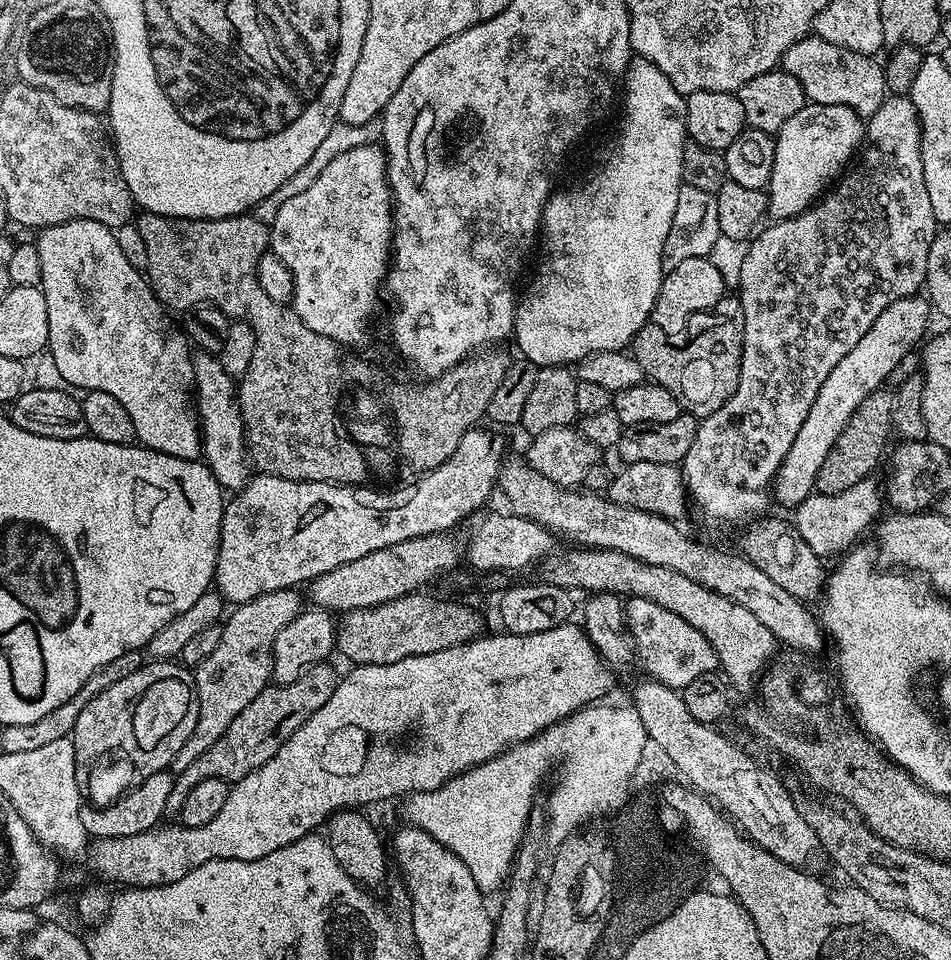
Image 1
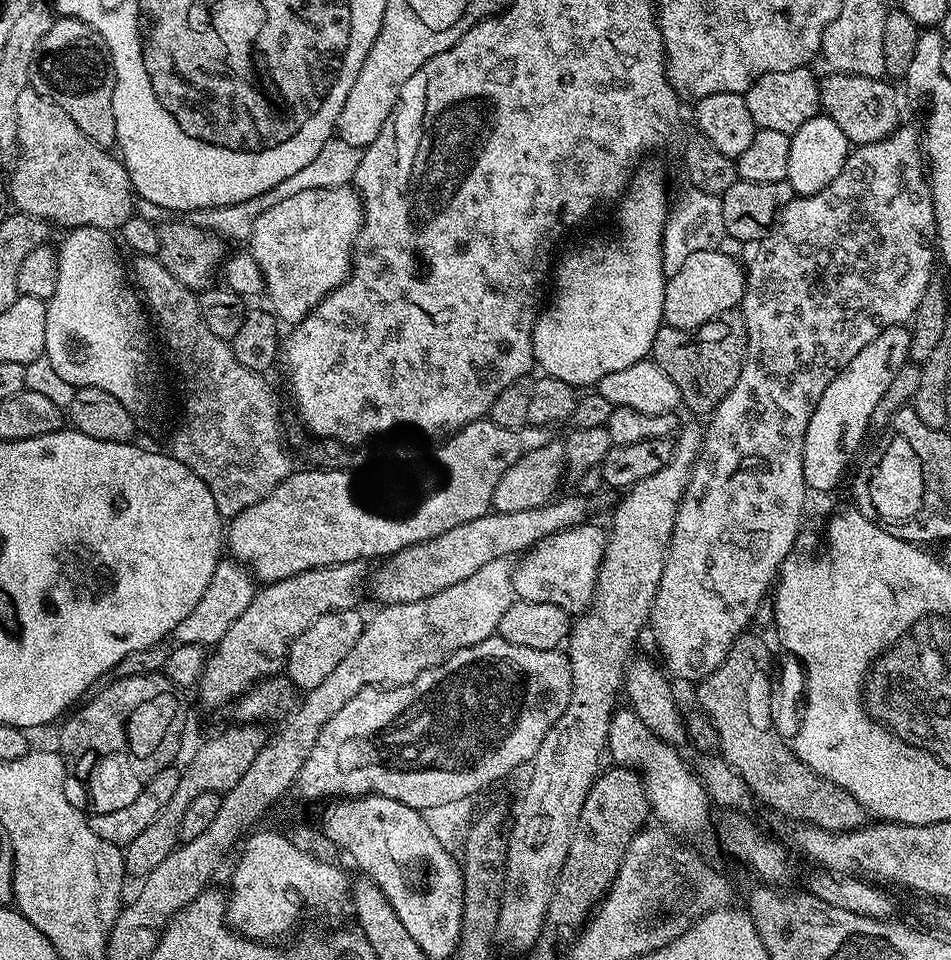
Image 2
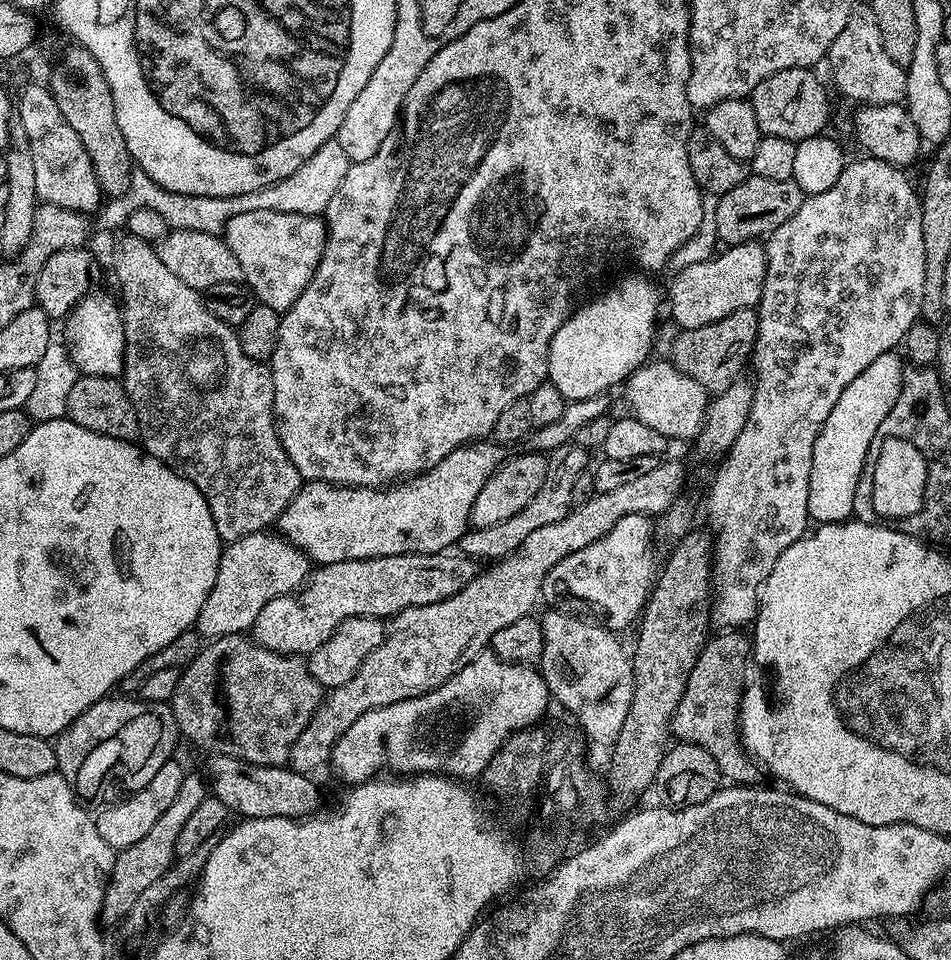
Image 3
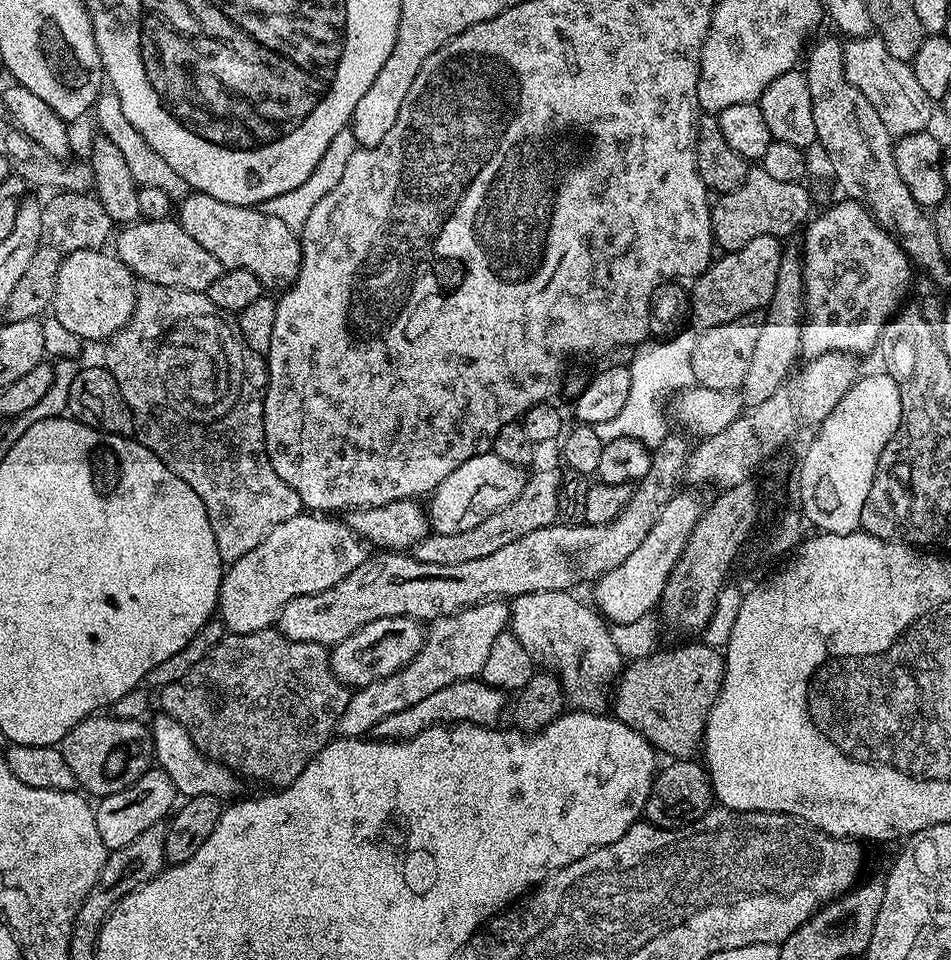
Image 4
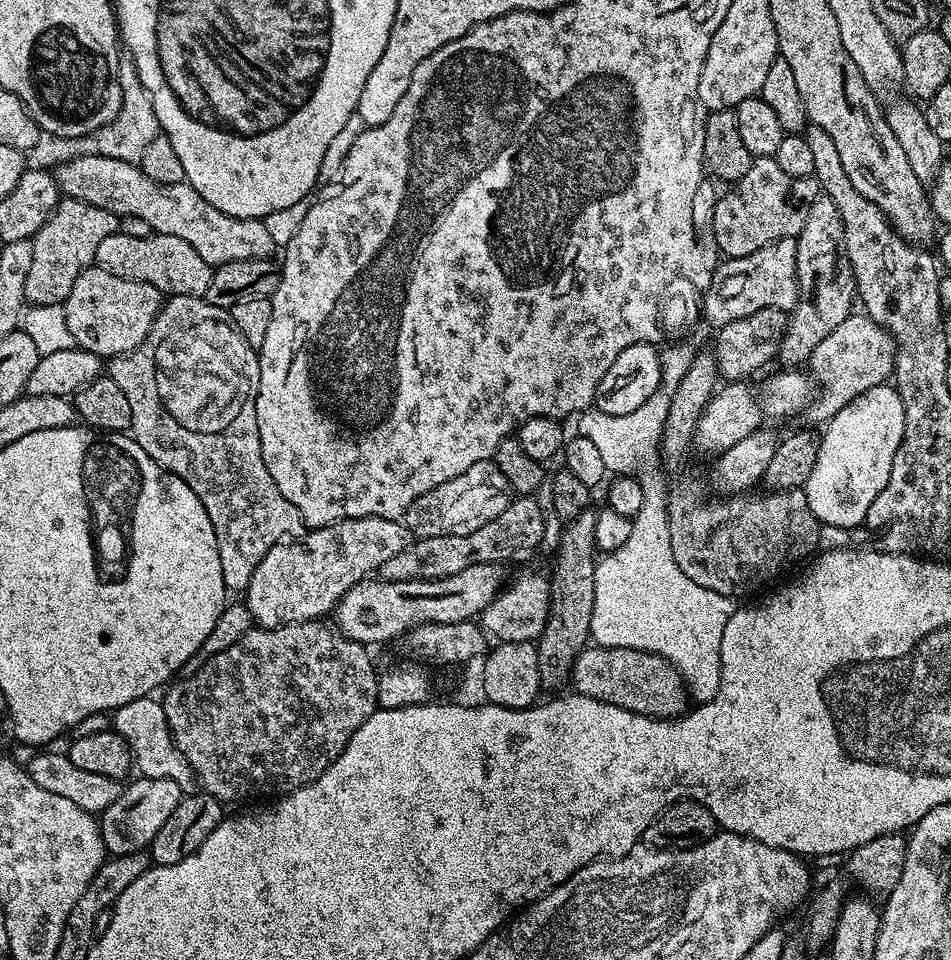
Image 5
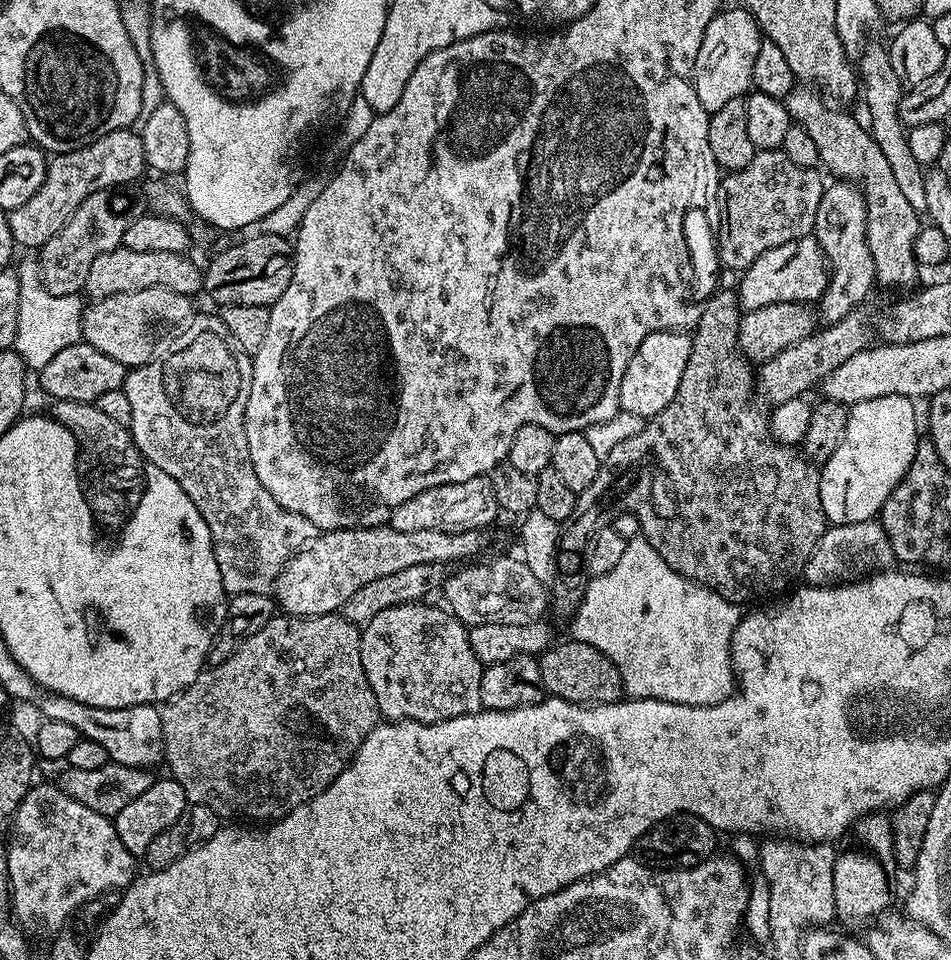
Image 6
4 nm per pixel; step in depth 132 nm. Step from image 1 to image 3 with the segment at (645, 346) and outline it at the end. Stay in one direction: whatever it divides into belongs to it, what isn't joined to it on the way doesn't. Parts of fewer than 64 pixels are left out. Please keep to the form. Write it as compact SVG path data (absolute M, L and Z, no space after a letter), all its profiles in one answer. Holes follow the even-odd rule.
M743 308L734 310L734 314L718 322L710 322L710 326L677 331L670 360L682 374L694 378L694 382L701 384L709 394L715 394L741 379L743 372L740 371L749 363L752 347L755 345L756 309Z

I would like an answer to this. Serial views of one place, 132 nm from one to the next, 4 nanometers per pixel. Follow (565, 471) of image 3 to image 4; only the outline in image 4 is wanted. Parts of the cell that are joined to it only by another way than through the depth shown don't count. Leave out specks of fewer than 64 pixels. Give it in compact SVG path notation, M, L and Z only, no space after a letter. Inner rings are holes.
M544 468L525 479L522 494L510 502L503 510L494 510L478 526L470 526L470 530L462 530L462 534L438 534L432 532L424 536L410 549L410 555L418 562L430 562L430 566L458 566L462 562L470 562L474 558L487 558L502 550L509 542L518 542L522 534L530 534L533 530L548 528L558 520L558 490L561 473L552 468Z

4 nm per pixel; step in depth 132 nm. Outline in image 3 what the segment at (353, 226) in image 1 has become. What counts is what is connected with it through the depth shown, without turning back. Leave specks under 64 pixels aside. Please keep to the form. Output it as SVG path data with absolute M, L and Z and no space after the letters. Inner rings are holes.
M250 210L230 218L222 233L225 242L234 250L234 258L242 262L243 283L252 289L257 301L270 310L287 312L306 290L310 278L324 257L328 230L320 216L286 214L278 210Z

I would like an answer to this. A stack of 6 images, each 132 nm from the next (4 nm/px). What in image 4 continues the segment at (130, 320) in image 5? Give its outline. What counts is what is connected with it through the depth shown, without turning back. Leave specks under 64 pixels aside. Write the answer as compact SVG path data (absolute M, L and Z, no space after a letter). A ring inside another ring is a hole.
M100 248L74 250L74 254L70 254L62 262L56 279L56 289L50 309L51 315L56 316L58 322L62 322L62 326L68 327L73 334L78 334L78 338L85 342L91 342L91 340L107 342L111 340L114 333L125 328L128 319L134 312L138 287L137 277L133 276L132 271L121 260L117 260L111 251L104 251Z

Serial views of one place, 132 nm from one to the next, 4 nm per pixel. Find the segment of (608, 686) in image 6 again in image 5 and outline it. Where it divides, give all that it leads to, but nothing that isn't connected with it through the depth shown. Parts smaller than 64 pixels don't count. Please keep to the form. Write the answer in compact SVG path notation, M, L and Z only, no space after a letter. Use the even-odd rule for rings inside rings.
M589 646L581 650L572 666L570 684L582 696L604 700L610 706L630 710L634 714L670 720L684 715L690 704L688 689L680 671L666 658L653 652L639 652L629 648Z

